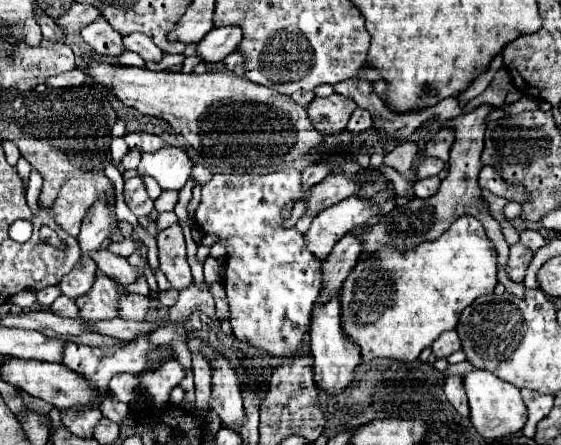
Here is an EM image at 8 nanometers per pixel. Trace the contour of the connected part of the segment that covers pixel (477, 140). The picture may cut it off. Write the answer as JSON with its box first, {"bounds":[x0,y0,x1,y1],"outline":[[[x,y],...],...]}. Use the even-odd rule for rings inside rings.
{"bounds":[360,104,524,298],"outline":[[[480,104],[478,108],[470,110],[468,114],[462,114],[458,116],[458,120],[452,122],[452,128],[456,132],[456,140],[450,148],[450,174],[442,180],[440,184],[440,190],[426,198],[426,200],[410,200],[410,202],[404,202],[400,206],[396,206],[390,214],[386,214],[382,218],[382,222],[374,224],[368,232],[364,232],[362,240],[362,252],[360,252],[360,258],[366,258],[370,256],[372,252],[378,250],[378,246],[382,246],[382,242],[386,242],[386,246],[402,246],[402,248],[408,248],[408,246],[416,246],[416,242],[422,242],[422,240],[434,240],[438,238],[450,224],[454,218],[462,216],[462,214],[474,214],[476,218],[480,218],[480,222],[484,224],[486,228],[486,234],[488,238],[494,242],[494,248],[498,252],[498,264],[500,264],[500,282],[506,282],[510,284],[508,290],[512,294],[516,294],[518,298],[524,294],[524,286],[522,284],[514,284],[508,280],[508,274],[504,272],[506,270],[506,262],[508,262],[508,242],[502,234],[502,226],[498,220],[494,220],[490,214],[478,214],[478,198],[480,198],[480,186],[478,186],[478,174],[482,170],[482,160],[480,160],[480,154],[482,154],[482,148],[484,148],[484,130],[486,130],[486,116],[494,110],[494,106],[490,104]]]}

